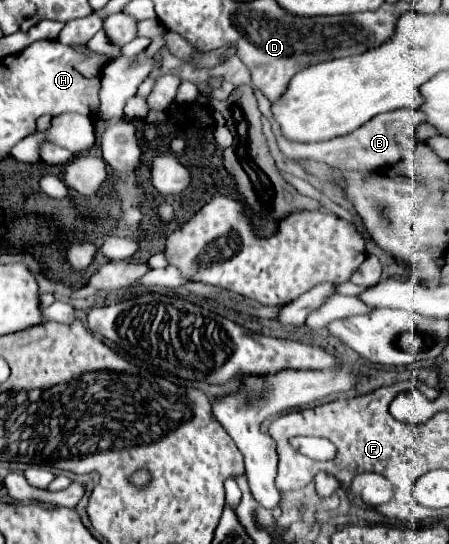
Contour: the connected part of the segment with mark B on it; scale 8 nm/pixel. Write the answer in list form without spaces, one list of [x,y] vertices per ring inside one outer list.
[[[256,90],[256,98],[258,98],[258,106],[260,112],[268,118],[268,122],[272,124],[272,132],[278,138],[278,148],[286,154],[286,158],[290,160],[300,160],[300,158],[308,158],[308,160],[318,160],[318,162],[326,162],[338,168],[346,168],[346,170],[370,170],[370,168],[380,168],[380,166],[390,166],[396,164],[402,158],[402,144],[400,140],[406,136],[404,128],[410,128],[412,132],[424,122],[424,112],[420,110],[394,110],[394,112],[386,112],[386,114],[378,114],[374,116],[368,124],[356,128],[354,132],[340,136],[340,138],[332,138],[326,142],[314,142],[314,144],[298,144],[298,142],[288,142],[272,112],[270,112],[270,102]]]

